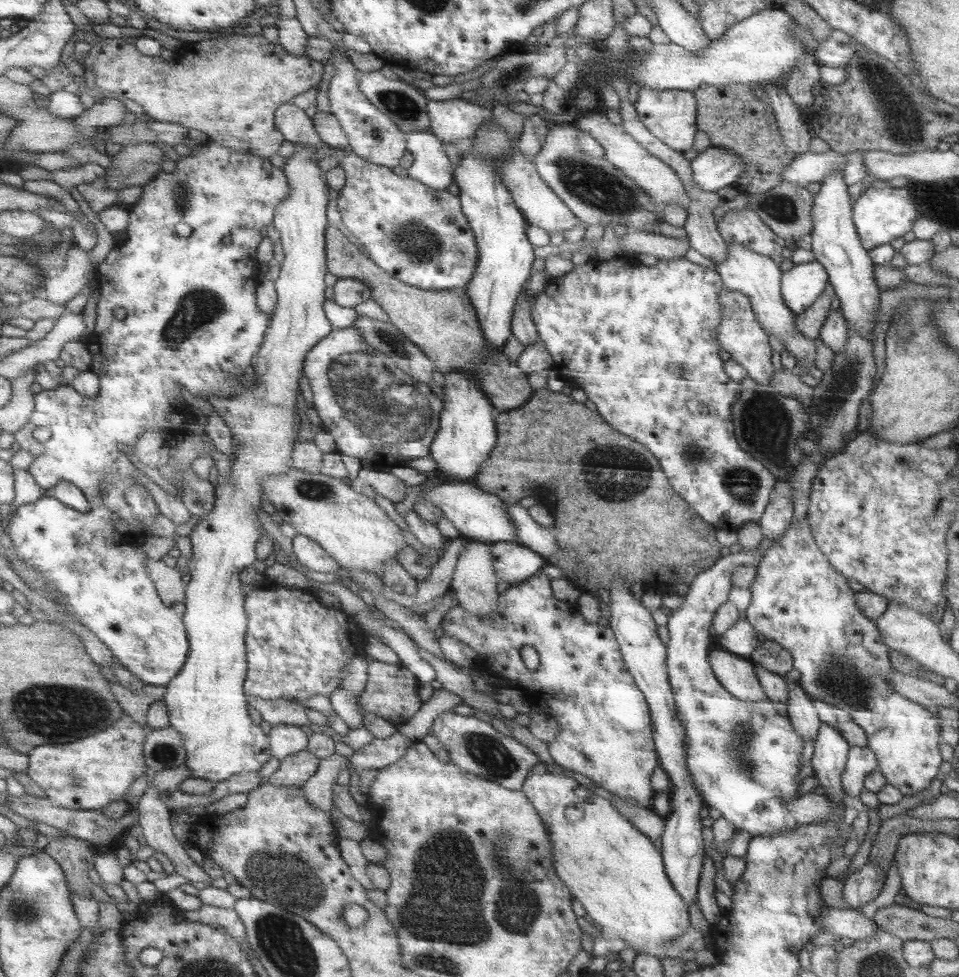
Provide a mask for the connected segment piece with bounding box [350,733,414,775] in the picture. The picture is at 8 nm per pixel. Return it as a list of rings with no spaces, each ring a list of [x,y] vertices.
[[[397,733],[387,739],[375,738],[371,744],[367,744],[361,750],[354,751],[350,762],[358,775],[367,769],[380,770],[395,764],[399,758],[405,756],[413,742],[414,740],[402,733]]]

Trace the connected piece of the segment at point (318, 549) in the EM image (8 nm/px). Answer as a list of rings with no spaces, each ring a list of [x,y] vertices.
[[[299,534],[293,540],[293,552],[301,565],[317,572],[337,573],[342,566],[324,549],[320,542]]]

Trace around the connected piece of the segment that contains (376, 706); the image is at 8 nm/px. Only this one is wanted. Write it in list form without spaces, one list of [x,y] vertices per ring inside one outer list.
[[[371,660],[369,665],[369,680],[366,692],[361,695],[361,706],[367,711],[386,718],[393,724],[400,725],[409,722],[423,706],[419,694],[420,680],[415,677],[412,670],[402,664],[387,664],[379,660]]]

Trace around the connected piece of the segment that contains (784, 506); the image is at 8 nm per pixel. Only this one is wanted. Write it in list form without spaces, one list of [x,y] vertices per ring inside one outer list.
[[[773,494],[757,524],[762,534],[773,543],[777,538],[781,538],[792,524],[792,514],[792,504],[789,500]]]

